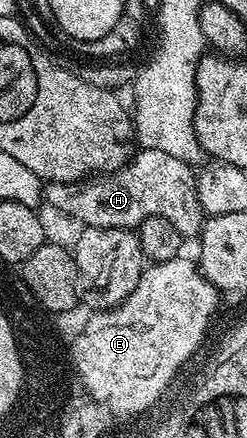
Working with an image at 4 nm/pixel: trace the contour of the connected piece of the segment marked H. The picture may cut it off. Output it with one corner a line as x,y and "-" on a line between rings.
138,149
127,165
113,174
81,179
80,182
50,182
44,187
43,198
59,212
67,213
88,228
123,228
136,231
143,220
163,216
175,224
182,239
196,239
207,217
199,204
197,174
190,163
165,152

